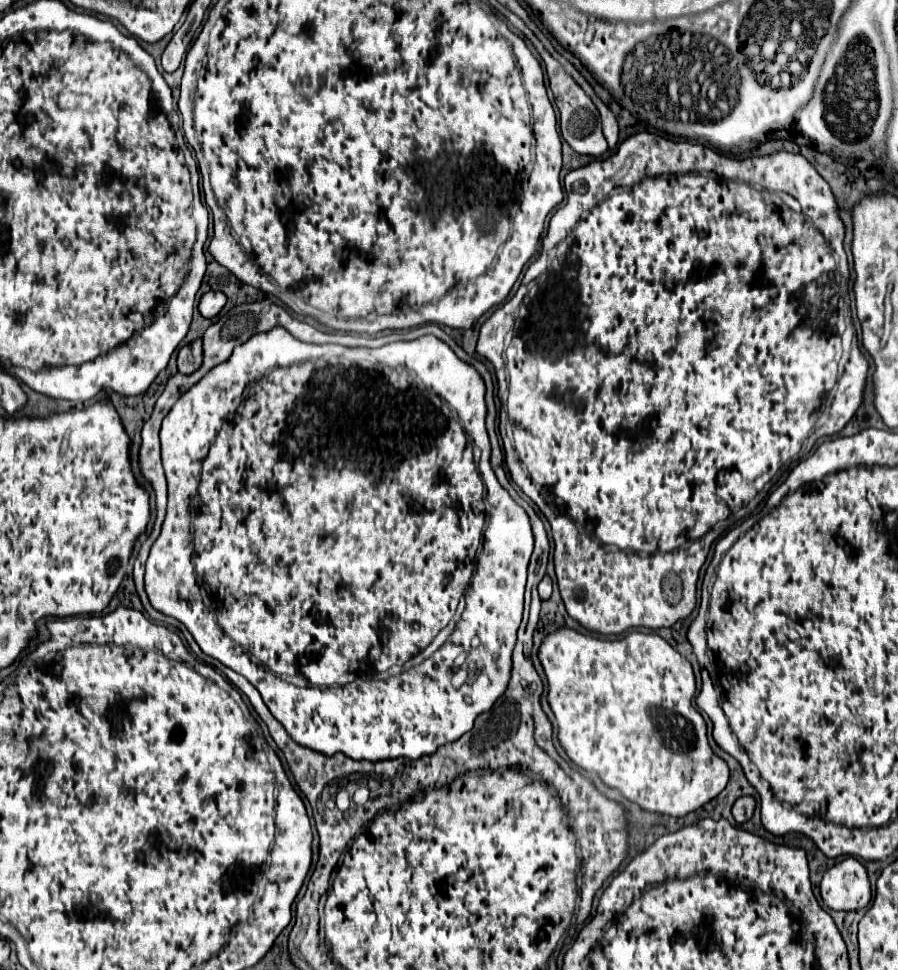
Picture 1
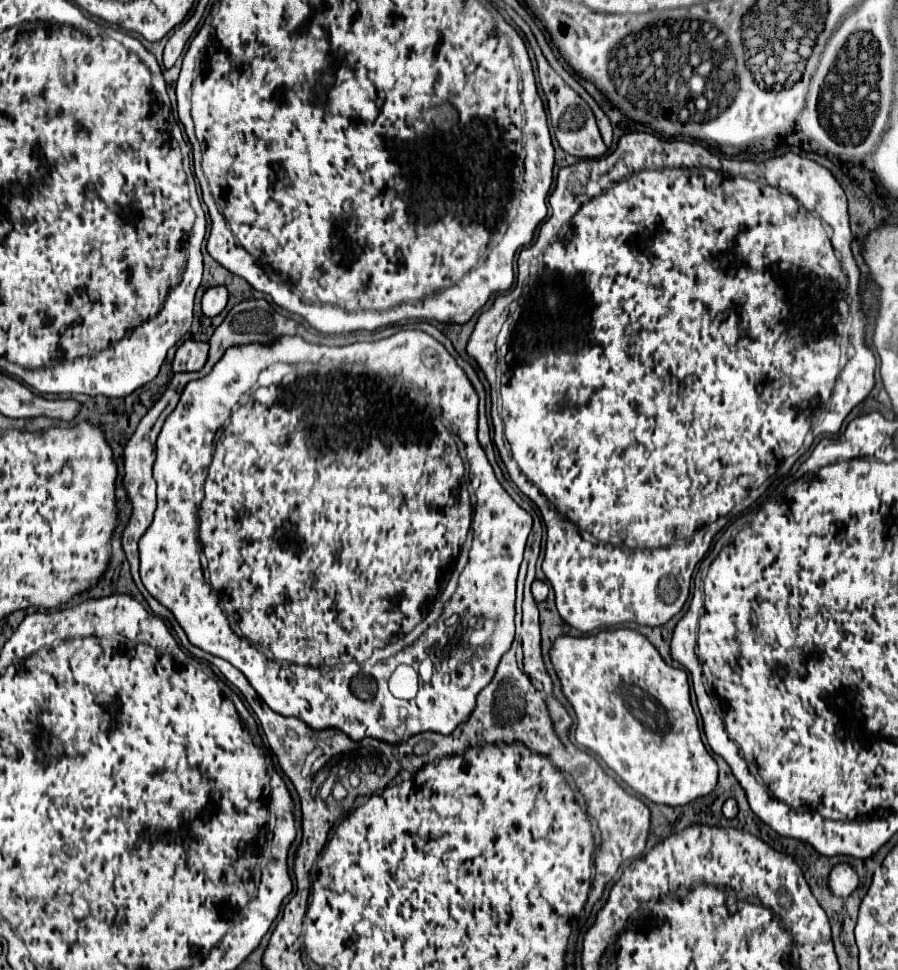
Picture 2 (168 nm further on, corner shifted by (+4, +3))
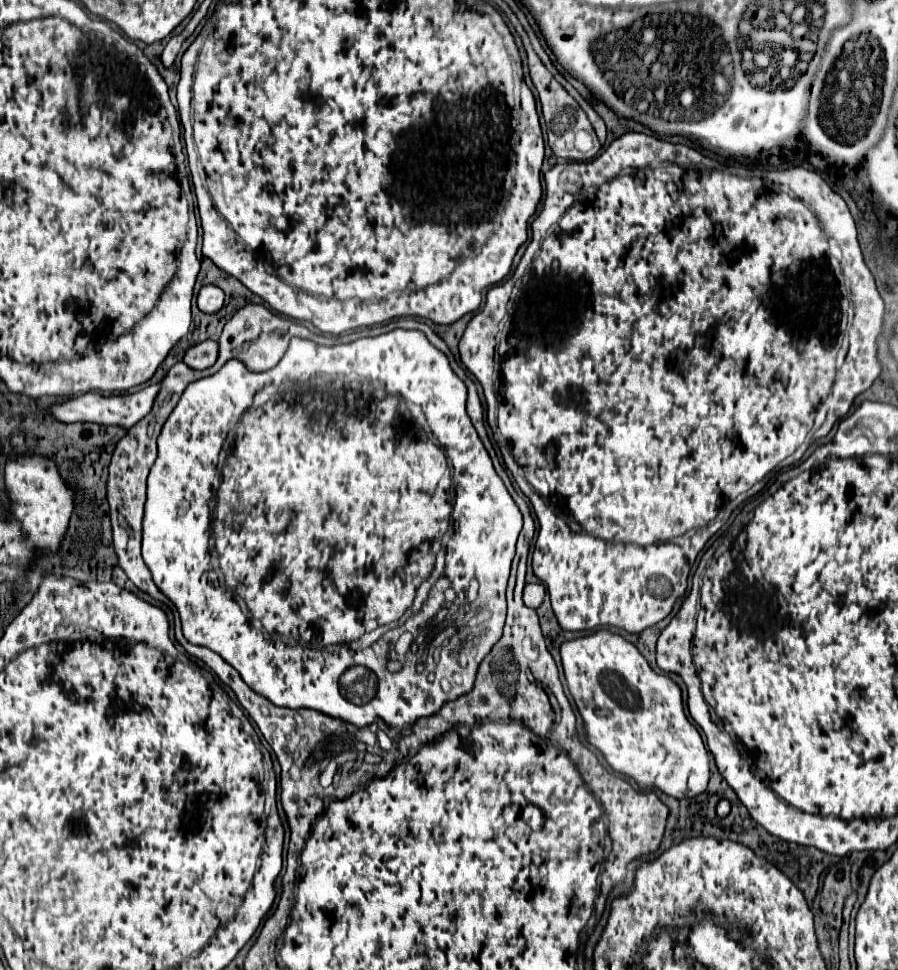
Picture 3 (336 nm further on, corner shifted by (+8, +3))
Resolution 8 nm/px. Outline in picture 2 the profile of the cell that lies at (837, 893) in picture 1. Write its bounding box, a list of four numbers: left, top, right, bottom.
[828,862,860,898]

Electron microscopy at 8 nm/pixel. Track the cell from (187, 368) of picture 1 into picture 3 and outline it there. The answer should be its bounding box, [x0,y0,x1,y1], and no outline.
[184,340,218,370]

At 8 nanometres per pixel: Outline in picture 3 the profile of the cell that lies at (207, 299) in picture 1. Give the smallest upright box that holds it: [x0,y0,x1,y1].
[196,286,224,314]

